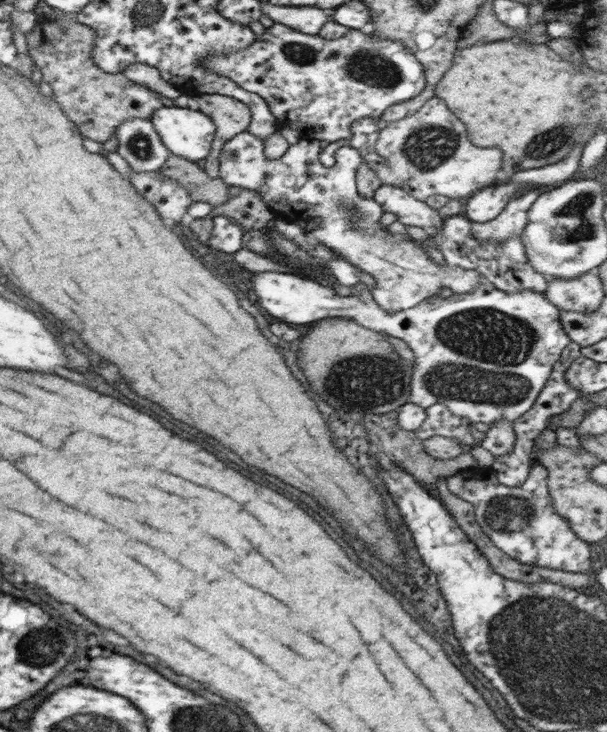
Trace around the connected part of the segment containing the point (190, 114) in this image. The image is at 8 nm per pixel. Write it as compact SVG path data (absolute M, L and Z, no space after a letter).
M163 106L150 118L172 155L202 162L210 154L216 135L212 119L198 108Z

